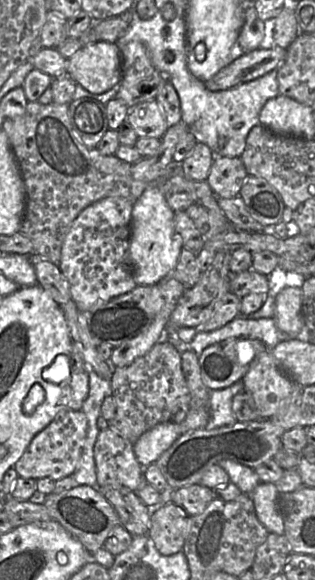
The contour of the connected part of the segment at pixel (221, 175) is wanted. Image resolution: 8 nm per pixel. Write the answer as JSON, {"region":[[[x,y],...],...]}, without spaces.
{"region":[[[215,157],[206,179],[217,197],[234,198],[238,196],[248,176],[240,157]]]}

